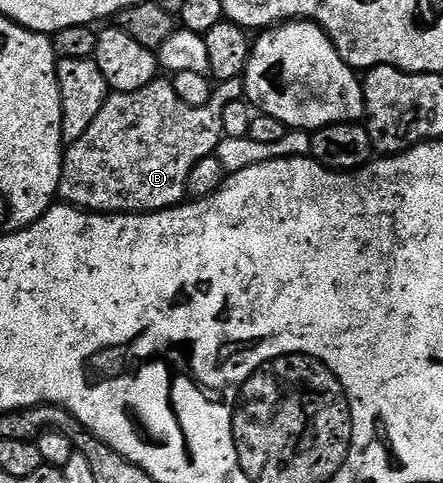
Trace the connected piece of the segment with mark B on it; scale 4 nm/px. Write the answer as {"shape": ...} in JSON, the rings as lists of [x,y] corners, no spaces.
{"shape":[[[156,77],[149,85],[136,91],[108,94],[101,113],[97,113],[97,117],[93,117],[93,125],[85,129],[85,137],[66,148],[58,198],[82,211],[109,215],[134,215],[178,207],[188,198],[189,177],[197,163],[216,154],[218,143],[224,139],[225,109],[233,101],[243,98],[242,78],[219,83],[212,90],[210,101],[203,107],[185,105],[185,101],[177,97],[171,82],[166,78],[163,80],[163,77]]]}

